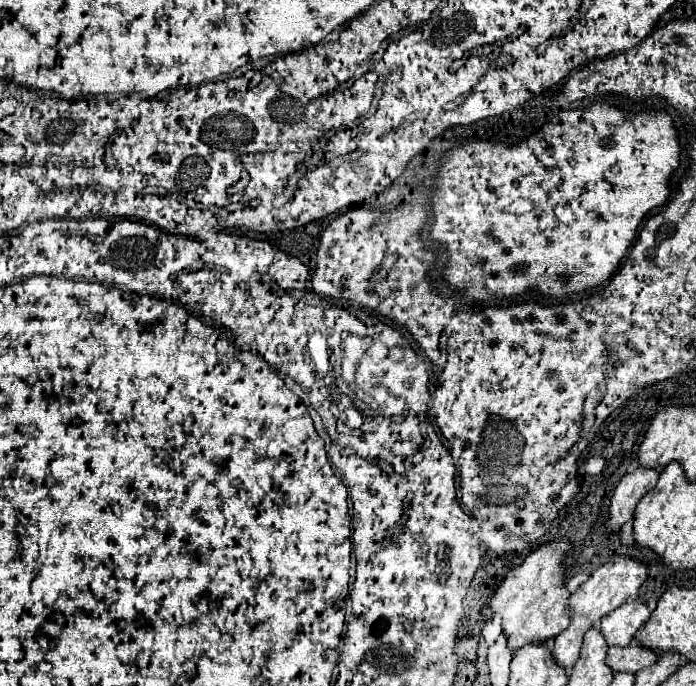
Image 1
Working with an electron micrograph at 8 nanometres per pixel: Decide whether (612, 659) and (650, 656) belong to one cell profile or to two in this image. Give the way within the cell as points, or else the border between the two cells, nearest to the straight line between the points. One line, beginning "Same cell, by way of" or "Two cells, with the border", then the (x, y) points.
Same cell, by way of (616, 664), (627, 658)

